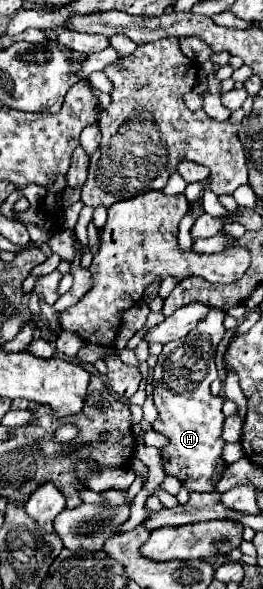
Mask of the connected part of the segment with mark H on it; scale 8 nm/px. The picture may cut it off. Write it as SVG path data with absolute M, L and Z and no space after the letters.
M211 309L207 317L201 319L193 331L189 331L189 335L163 345L153 369L153 399L159 411L153 429L169 439L169 447L161 453L163 467L165 473L175 475L189 491L215 491L217 483L213 481L213 475L217 463L223 461L223 397L213 397L209 391L211 381L217 379L215 349L225 335L223 319L223 309Z

